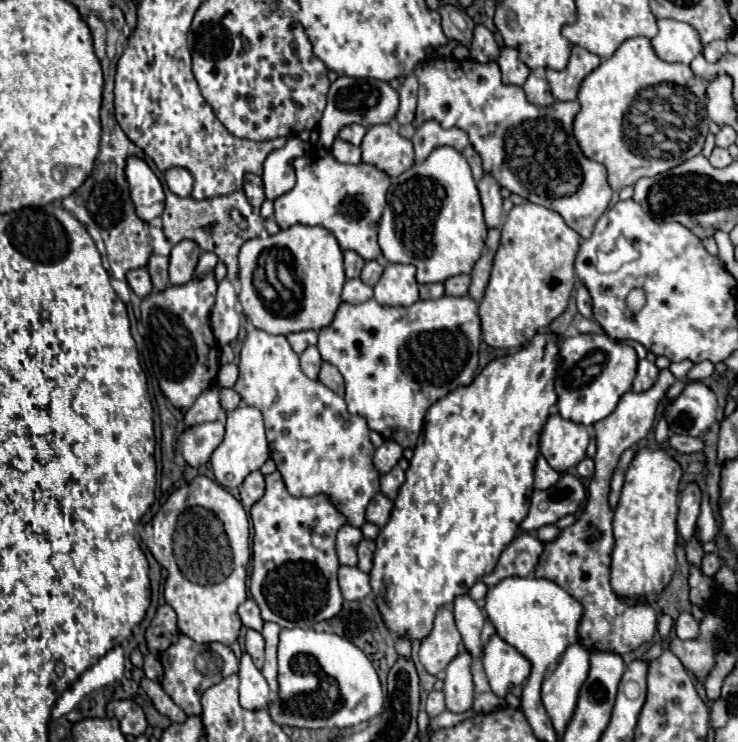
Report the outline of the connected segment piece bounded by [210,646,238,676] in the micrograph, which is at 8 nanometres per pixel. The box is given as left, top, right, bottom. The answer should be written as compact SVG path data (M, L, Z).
M210 646L210 652L216 652L222 658L222 672L228 674L236 674L238 672L238 658L234 656L234 652L228 646Z

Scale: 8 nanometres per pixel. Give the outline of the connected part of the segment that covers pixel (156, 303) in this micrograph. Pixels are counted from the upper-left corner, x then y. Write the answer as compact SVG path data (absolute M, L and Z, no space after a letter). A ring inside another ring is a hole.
M208 272L202 278L194 276L188 284L168 286L162 292L152 292L142 300L142 306L140 306L142 324L146 328L144 340L148 344L152 370L158 378L160 390L170 400L170 404L178 410L188 410L196 402L196 398L216 382L216 376L220 370L220 360L218 360L220 348L210 328L210 310L214 306L214 298L216 298L216 278L214 278L214 272Z

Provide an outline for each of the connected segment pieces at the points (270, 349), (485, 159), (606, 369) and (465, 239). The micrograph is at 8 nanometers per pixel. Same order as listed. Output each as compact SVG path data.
M250 330L242 344L240 352L240 376L234 390L242 396L248 406L256 406L264 416L266 438L270 446L270 456L276 462L278 472L284 478L288 492L294 498L310 498L324 494L332 500L332 504L346 516L346 520L362 528L366 522L366 504L380 492L380 472L374 468L372 456L376 452L370 442L370 430L364 418L352 416L346 410L346 402L342 396L326 388L322 382L310 380L298 362L298 354L290 348L286 336L274 336L262 330Z
M436 58L432 62L422 62L416 66L414 74L418 76L418 110L416 124L426 120L440 122L442 128L462 128L468 132L472 146L482 158L482 166L486 172L492 172L502 188L526 198L532 204L544 206L548 210L558 212L564 222L576 230L582 238L592 234L596 220L606 212L612 188L608 184L606 168L602 164L586 158L578 148L578 140L574 136L574 116L578 114L578 102L554 102L552 106L536 106L530 104L520 86L504 86L500 80L498 64L480 64L476 60L464 58Z
M578 334L560 342L560 364L556 368L556 394L558 412L566 420L592 426L614 412L622 394L632 388L636 376L638 356L628 344L608 340L606 334Z
M438 146L424 162L420 164L416 162L402 176L392 178L392 184L386 196L386 208L380 220L378 244L388 262L414 264L418 268L416 272L418 284L444 282L446 278L456 274L470 274L484 248L486 234L488 234L488 228L486 228L486 222L482 220L482 202L480 202L476 182L472 178L472 170L466 158L458 150L450 146Z

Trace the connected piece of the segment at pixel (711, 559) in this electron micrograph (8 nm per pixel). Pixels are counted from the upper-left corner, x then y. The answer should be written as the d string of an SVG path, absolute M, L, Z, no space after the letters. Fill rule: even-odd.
M704 554L704 558L702 558L702 572L704 574L708 574L708 576L714 576L716 572L718 572L718 568L720 568L720 558L716 556L716 554Z

